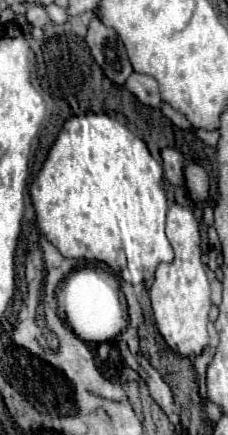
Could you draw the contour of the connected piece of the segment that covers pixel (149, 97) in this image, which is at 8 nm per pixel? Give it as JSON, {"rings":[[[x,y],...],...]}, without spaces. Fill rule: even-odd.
{"rings":[[[132,72],[130,78],[126,80],[126,88],[146,106],[154,106],[158,108],[160,106],[160,90],[158,90],[158,82],[148,76],[148,74],[138,74],[138,72]]]}

